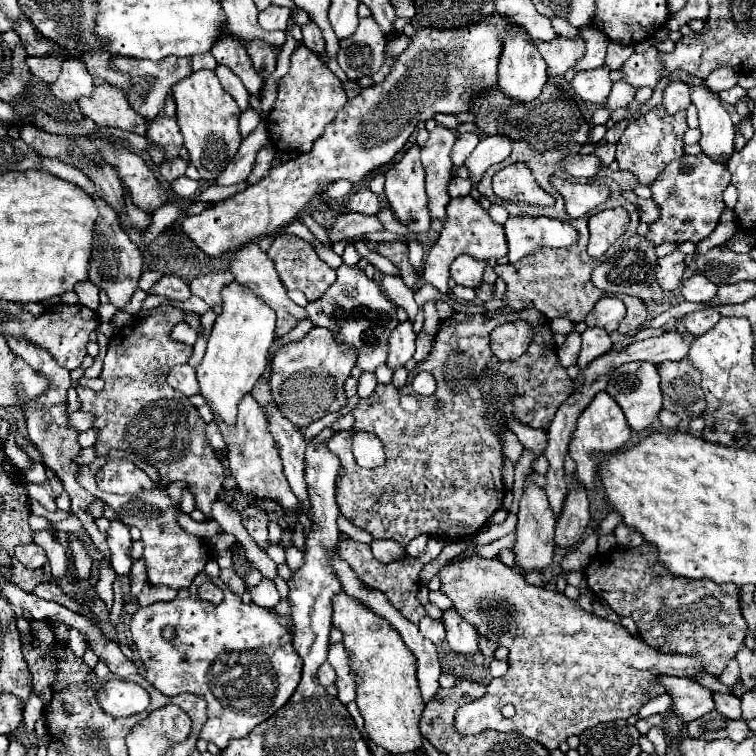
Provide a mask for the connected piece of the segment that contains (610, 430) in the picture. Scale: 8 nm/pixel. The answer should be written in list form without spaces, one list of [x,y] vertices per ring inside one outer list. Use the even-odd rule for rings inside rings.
[[[598,391],[594,395],[592,403],[578,417],[578,425],[576,425],[572,439],[570,439],[570,445],[568,445],[568,455],[576,461],[578,477],[588,489],[592,489],[596,483],[596,461],[598,461],[598,457],[626,447],[626,443],[630,441],[630,431],[632,429],[626,423],[626,417],[624,417],[622,409],[618,407],[618,403],[606,391]],[[590,453],[596,453],[598,457],[590,457]]]

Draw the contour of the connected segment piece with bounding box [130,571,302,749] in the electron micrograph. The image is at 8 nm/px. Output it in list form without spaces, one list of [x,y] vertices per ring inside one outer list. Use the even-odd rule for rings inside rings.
[[[202,571],[172,601],[138,609],[132,615],[130,633],[148,681],[164,695],[194,693],[202,697],[208,703],[208,721],[200,737],[226,749],[232,737],[246,737],[258,723],[286,705],[300,683],[302,659],[292,647],[288,629],[278,623],[274,609],[242,603],[224,583],[224,603],[212,605],[196,593],[196,587],[204,581],[208,581],[208,575]],[[164,627],[174,629],[174,639],[162,637]]]

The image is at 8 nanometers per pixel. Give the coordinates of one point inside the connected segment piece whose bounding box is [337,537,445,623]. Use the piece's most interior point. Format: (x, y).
(399, 580)

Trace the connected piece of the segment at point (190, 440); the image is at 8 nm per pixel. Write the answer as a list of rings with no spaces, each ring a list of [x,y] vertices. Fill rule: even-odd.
[[[160,305],[152,309],[150,317],[118,329],[108,343],[100,373],[104,389],[100,393],[88,391],[78,395],[78,399],[82,411],[96,417],[100,435],[96,443],[98,455],[106,455],[110,449],[128,451],[156,467],[166,483],[184,481],[194,495],[196,509],[200,509],[206,519],[212,519],[210,511],[222,491],[224,467],[206,441],[206,423],[200,419],[198,411],[192,409],[190,401],[184,399],[180,391],[174,391],[166,383],[168,371],[178,363],[188,363],[192,355],[192,347],[170,339],[170,329],[184,321],[184,315],[186,311]]]

